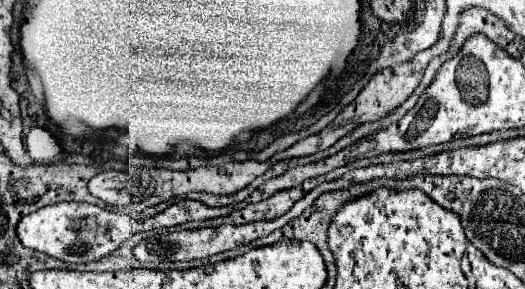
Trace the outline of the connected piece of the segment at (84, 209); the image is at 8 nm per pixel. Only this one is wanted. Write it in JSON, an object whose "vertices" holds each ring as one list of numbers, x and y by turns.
{"vertices":[[60,202,52,206,44,206,18,222,16,234,26,248,46,252,52,258,62,262,84,264,92,260,100,260,102,256,114,252,122,242,126,242,134,234,134,220,126,214,108,212,94,204,86,202]]}

